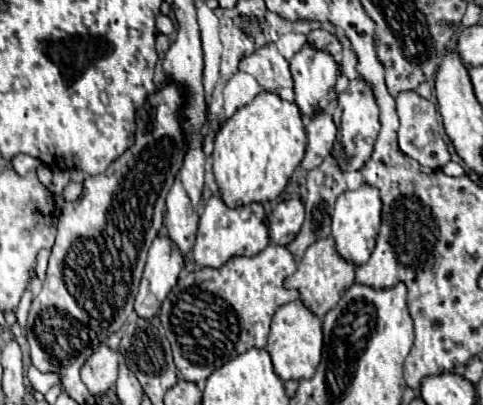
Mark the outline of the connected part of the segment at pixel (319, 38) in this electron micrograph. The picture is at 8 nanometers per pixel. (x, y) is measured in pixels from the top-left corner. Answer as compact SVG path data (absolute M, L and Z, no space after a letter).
M315 29L307 35L307 41L313 43L315 47L319 47L319 49L327 49L335 57L337 63L343 59L343 47L341 47L339 39L333 33L329 33L325 29Z

